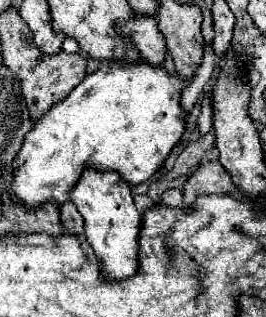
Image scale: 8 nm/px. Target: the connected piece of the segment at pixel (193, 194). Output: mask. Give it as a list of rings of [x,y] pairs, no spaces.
[[[219,162],[201,164],[183,186],[183,204],[191,206],[201,194],[229,194],[235,198],[243,198],[239,188],[233,184],[229,172]]]

